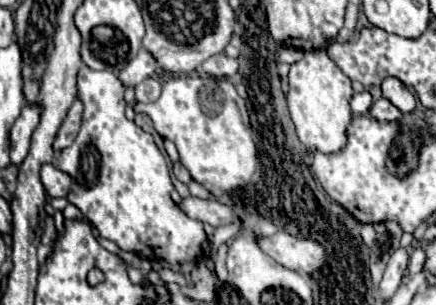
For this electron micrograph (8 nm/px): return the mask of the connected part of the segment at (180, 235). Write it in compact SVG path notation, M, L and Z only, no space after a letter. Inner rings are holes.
M83 66L79 70L77 86L79 86L77 98L85 106L83 124L75 142L69 148L61 150L55 162L59 170L67 172L73 178L67 200L75 204L83 212L83 216L97 226L103 238L115 242L121 250L135 252L149 260L163 258L171 264L193 260L199 254L203 240L207 238L203 230L203 222L187 218L187 214L183 214L171 200L171 190L173 190L171 176L169 176L163 154L153 142L153 136L143 132L135 122L125 118L125 106L127 106L123 100L125 86L119 82L115 74L97 72L97 70L91 70L89 66Z

